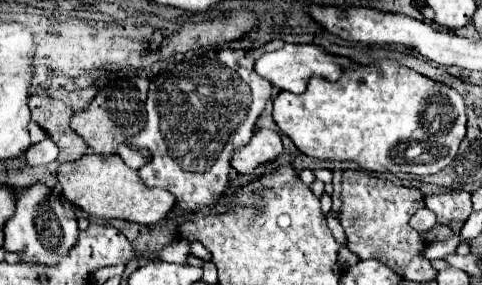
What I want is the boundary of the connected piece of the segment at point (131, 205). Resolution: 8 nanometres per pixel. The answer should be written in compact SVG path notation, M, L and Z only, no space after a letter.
M89 153L77 161L61 163L57 169L57 181L65 201L95 219L125 219L139 225L155 225L175 205L173 195L169 191L149 189L141 185L137 171L129 169L119 155L103 159L95 153Z

